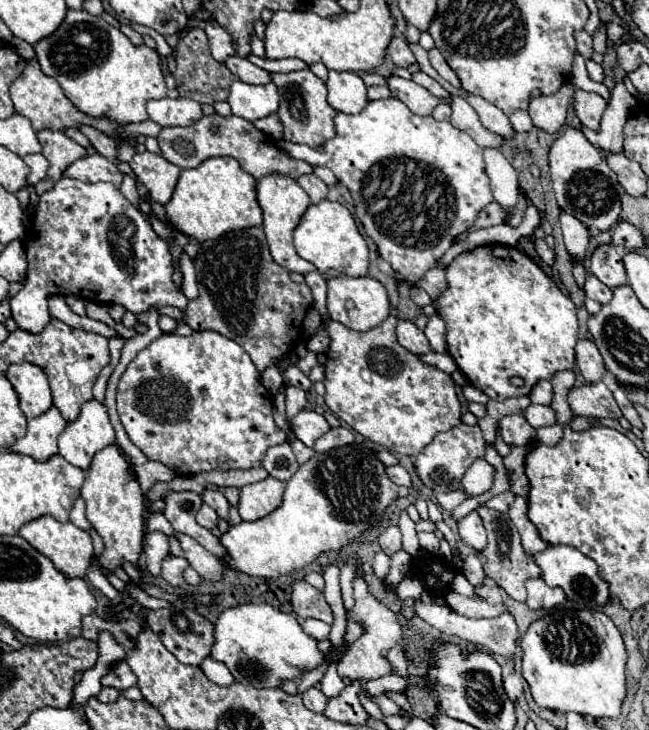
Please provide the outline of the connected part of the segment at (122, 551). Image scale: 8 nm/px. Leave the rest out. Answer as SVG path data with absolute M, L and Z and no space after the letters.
M109 445L101 449L89 467L89 473L85 477L85 483L81 487L81 497L87 505L87 519L93 525L93 529L103 537L105 549L99 557L99 563L107 571L115 571L117 567L123 567L125 561L129 561L135 569L139 569L139 557L143 551L143 493L139 487L139 481L127 471L127 461L121 457L119 445Z

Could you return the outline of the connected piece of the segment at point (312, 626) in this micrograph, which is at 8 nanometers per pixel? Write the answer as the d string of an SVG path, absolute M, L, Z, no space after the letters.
M305 621L301 627L303 627L305 633L309 633L311 637L317 637L317 641L327 639L327 637L329 637L329 631L331 631L331 627L329 627L327 623L321 623L321 621Z

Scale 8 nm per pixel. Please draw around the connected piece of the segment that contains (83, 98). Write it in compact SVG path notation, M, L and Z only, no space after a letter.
M69 9L67 17L57 27L57 31L53 35L41 39L39 43L35 43L33 49L37 53L37 61L43 69L43 73L47 77L53 77L61 85L61 89L65 91L65 97L69 97L69 101L81 113L85 113L93 119L105 117L109 121L115 121L119 127L127 127L131 123L141 123L141 121L149 119L149 115L145 111L145 105L147 105L149 99L179 98L178 91L168 89L165 81L163 81L157 51L149 49L147 45L135 47L119 29L111 27L101 17L89 15L87 11Z

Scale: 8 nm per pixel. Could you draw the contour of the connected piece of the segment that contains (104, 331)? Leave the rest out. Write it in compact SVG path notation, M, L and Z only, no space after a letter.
M51 295L51 297L49 297L49 313L51 313L51 317L67 323L69 327L85 329L85 331L91 331L91 333L101 333L101 335L107 337L107 339L111 339L111 337L121 337L115 329L111 329L109 325L105 325L105 323L101 323L101 321L75 315L75 313L69 309L69 305L65 303L65 297L63 297L63 295Z

